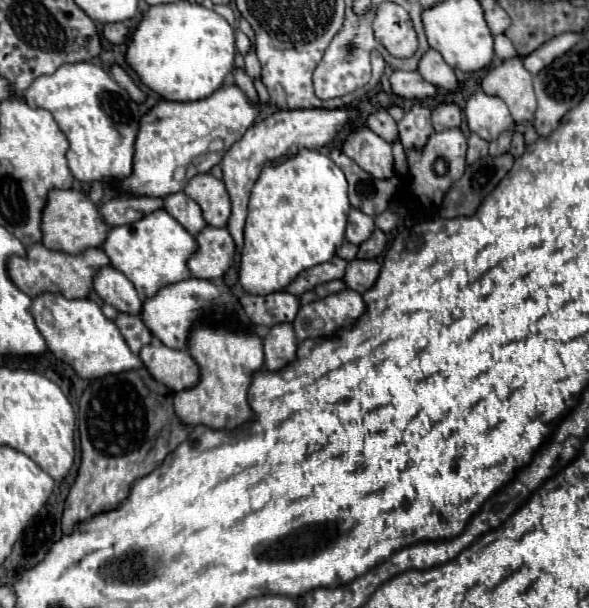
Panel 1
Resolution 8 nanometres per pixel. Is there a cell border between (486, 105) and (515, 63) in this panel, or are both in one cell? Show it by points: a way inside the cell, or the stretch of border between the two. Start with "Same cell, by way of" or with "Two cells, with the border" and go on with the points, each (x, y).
Two cells, with the border (480, 87), (486, 94), (498, 96), (498, 98), (504, 100), (504, 102), (508, 105), (512, 118), (515, 120), (515, 123), (517, 123), (519, 127)

